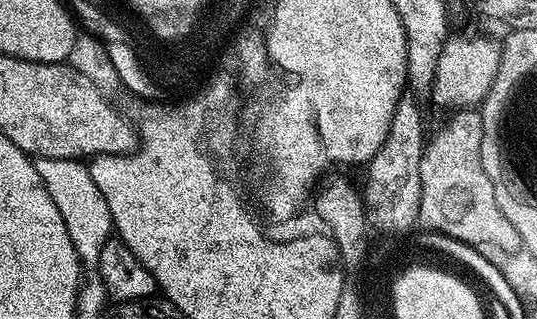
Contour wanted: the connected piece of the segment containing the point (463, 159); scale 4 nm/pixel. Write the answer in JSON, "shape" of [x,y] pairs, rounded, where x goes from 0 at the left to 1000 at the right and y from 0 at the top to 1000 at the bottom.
{"shape":[[[851,348],[838,367],[844,370],[808,429],[804,420],[793,439],[788,498],[780,511],[782,702],[879,771],[912,768],[933,793],[968,784],[966,724],[959,724],[924,643],[920,589],[894,505],[894,451],[899,442],[894,351]]]}

